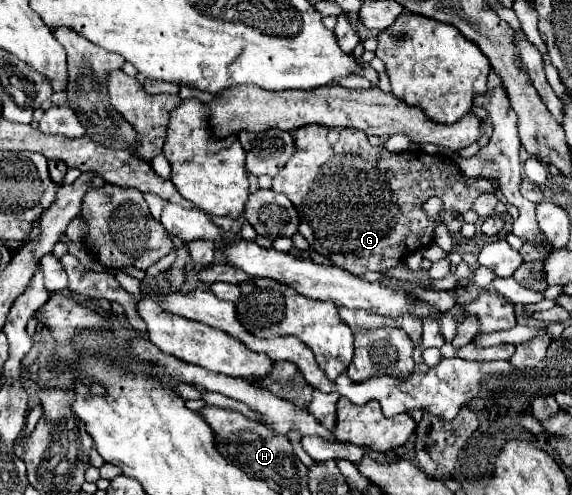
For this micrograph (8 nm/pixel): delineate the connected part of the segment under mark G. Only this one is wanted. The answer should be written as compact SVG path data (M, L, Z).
M302 126L294 132L296 154L288 160L282 172L272 180L272 190L290 198L298 208L300 226L298 232L308 244L326 256L334 266L346 268L356 276L366 272L386 274L390 268L402 264L406 256L422 250L434 242L434 230L442 224L442 214L430 218L422 214L422 204L438 196L442 200L442 212L464 214L472 208L474 200L484 192L496 192L496 186L488 180L470 180L456 166L456 162L442 154L426 154L422 150L386 152L368 142L366 134L358 128L326 128L326 126Z

